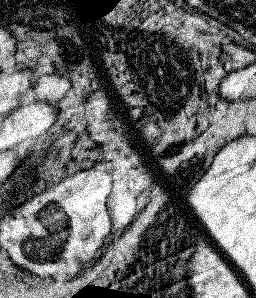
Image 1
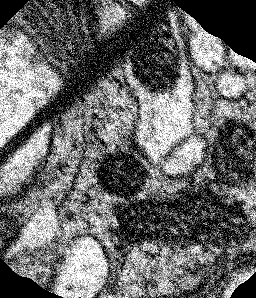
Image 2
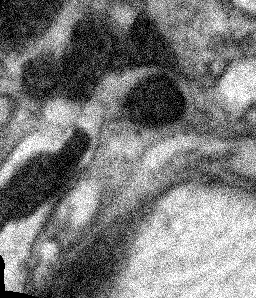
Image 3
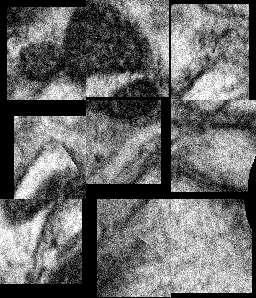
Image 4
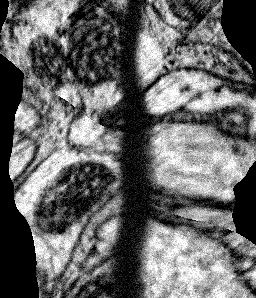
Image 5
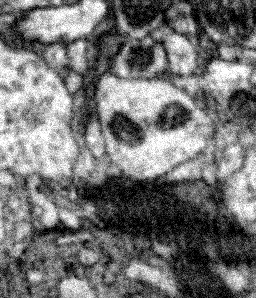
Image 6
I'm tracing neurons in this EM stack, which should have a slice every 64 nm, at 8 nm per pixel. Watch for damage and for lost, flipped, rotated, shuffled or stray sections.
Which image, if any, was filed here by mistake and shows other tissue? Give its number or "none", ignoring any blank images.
6

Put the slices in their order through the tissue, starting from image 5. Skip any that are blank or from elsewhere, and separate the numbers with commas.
5, 4, 3, 2, 1

